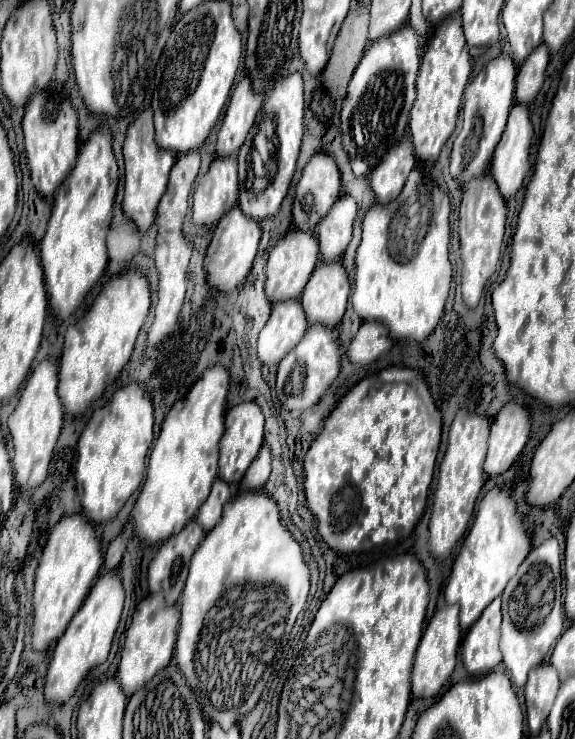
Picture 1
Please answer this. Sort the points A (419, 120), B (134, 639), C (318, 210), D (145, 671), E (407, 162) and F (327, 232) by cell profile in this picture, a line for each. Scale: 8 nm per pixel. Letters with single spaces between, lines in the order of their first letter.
A
B D
C
E
F

